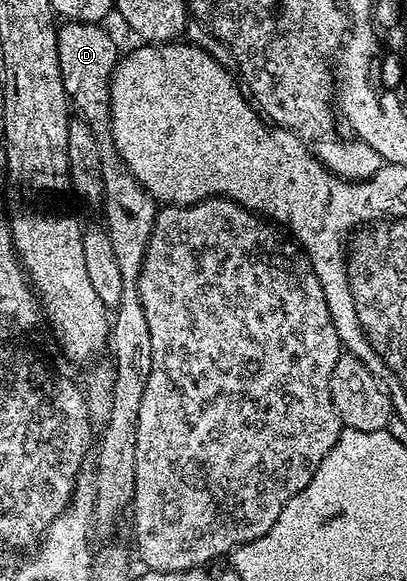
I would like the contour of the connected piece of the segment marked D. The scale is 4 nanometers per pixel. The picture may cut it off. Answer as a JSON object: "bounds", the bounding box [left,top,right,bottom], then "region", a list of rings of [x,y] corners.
{"bounds":[56,21,157,529],"region":[[[68,21],[57,28],[56,42],[58,43],[59,67],[62,71],[63,89],[66,91],[69,102],[75,112],[83,118],[87,126],[94,132],[97,140],[99,155],[102,157],[102,177],[104,187],[104,200],[102,210],[106,215],[105,226],[108,237],[113,244],[114,257],[118,261],[118,269],[122,274],[122,298],[119,299],[119,307],[114,310],[114,318],[109,330],[109,352],[112,353],[112,365],[116,368],[116,374],[110,380],[110,400],[108,401],[108,416],[103,422],[104,438],[99,438],[100,455],[97,457],[97,465],[94,466],[96,475],[96,502],[92,512],[95,524],[108,529],[120,517],[120,512],[125,512],[126,507],[131,506],[134,495],[134,483],[136,482],[136,428],[138,427],[138,407],[142,403],[142,391],[146,391],[146,379],[149,378],[150,363],[152,362],[150,329],[147,326],[146,315],[143,314],[141,299],[138,298],[137,279],[141,273],[141,263],[144,262],[145,247],[148,245],[152,234],[153,221],[156,218],[157,202],[134,179],[133,175],[125,167],[114,147],[112,131],[112,108],[109,105],[109,82],[116,62],[120,58],[120,50],[111,35],[99,22],[90,23],[82,21]]]}

